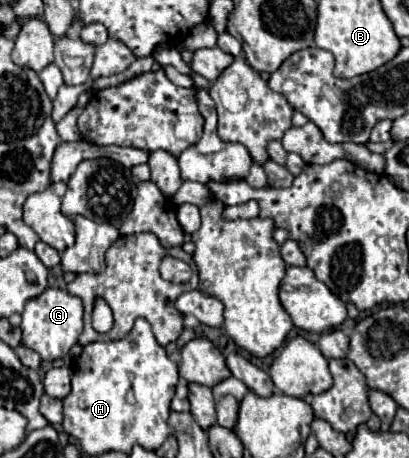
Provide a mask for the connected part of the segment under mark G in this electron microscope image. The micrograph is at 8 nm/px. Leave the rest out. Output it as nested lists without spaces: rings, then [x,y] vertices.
[[[47,288],[41,296],[27,300],[23,310],[21,330],[23,330],[23,344],[35,350],[43,360],[53,362],[57,358],[65,358],[83,332],[81,300],[77,296],[69,296],[69,292],[61,288]]]

